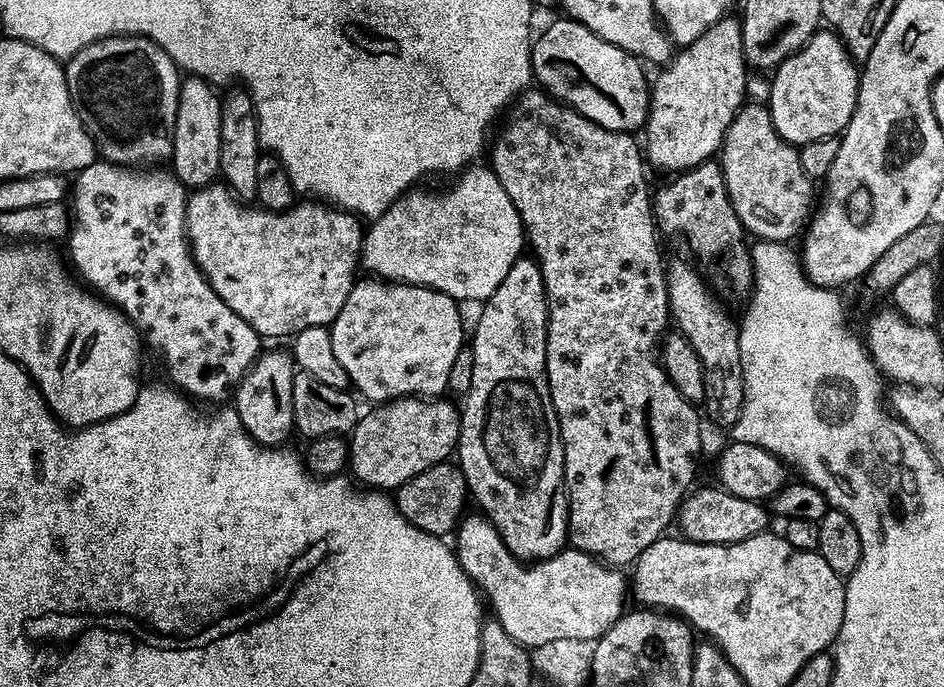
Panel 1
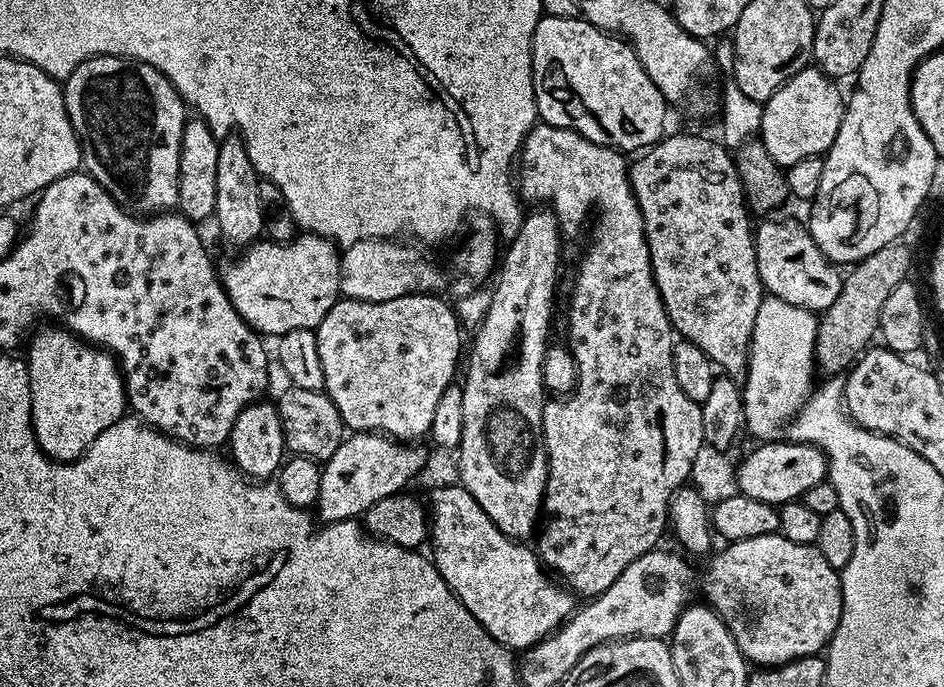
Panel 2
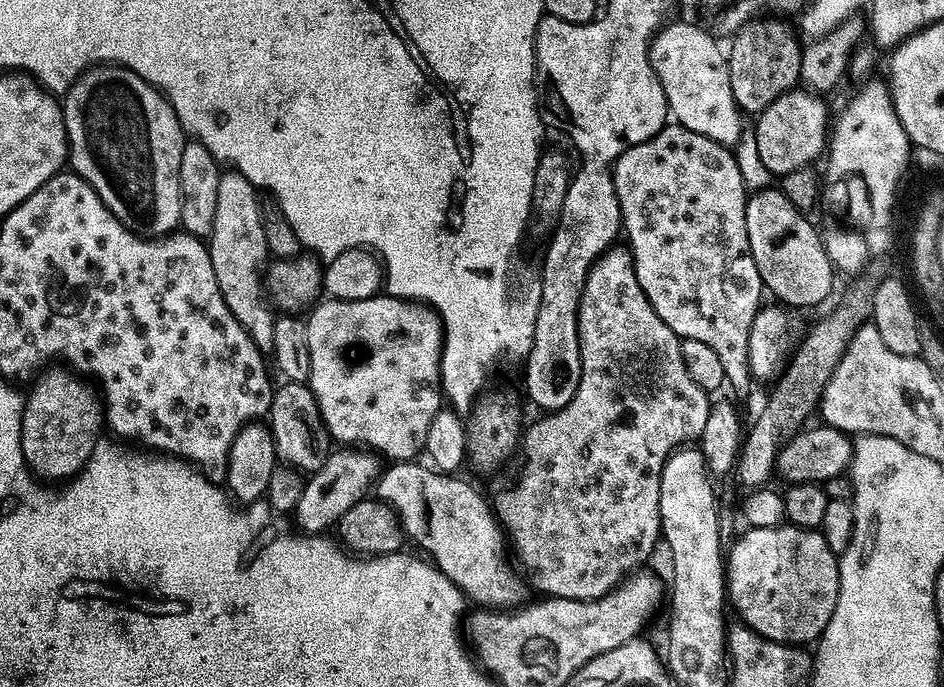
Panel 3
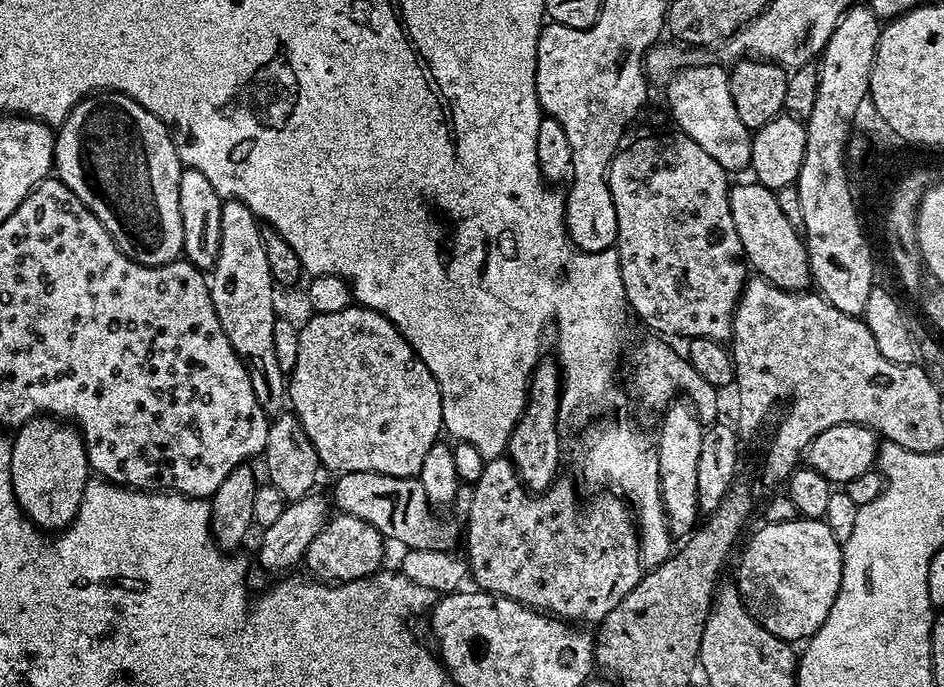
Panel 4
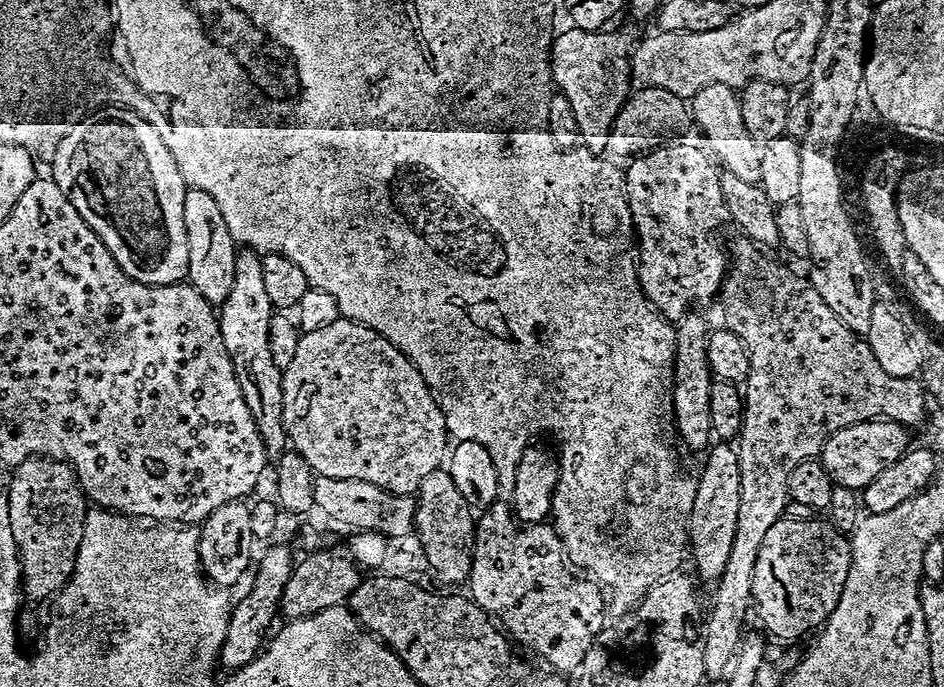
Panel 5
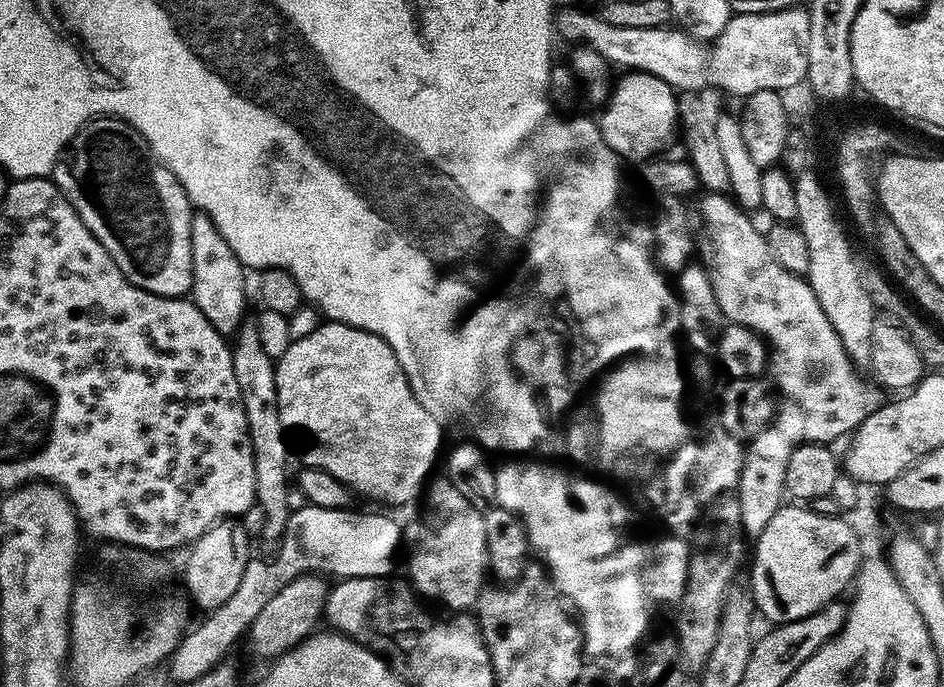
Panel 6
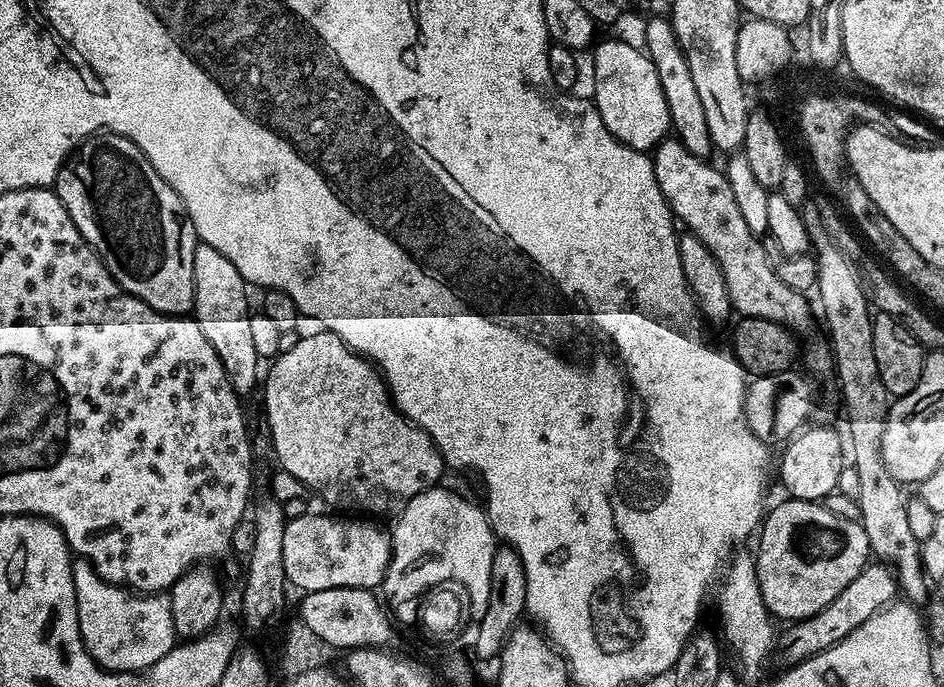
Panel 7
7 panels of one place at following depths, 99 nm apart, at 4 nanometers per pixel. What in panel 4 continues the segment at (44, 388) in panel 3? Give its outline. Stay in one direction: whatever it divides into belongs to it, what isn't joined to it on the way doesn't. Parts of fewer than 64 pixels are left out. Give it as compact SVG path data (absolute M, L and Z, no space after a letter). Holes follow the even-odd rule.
M47 414L32 417L15 432L16 440L14 436L11 441L10 474L20 511L41 530L67 528L80 509L84 487L90 479L84 437L71 423Z

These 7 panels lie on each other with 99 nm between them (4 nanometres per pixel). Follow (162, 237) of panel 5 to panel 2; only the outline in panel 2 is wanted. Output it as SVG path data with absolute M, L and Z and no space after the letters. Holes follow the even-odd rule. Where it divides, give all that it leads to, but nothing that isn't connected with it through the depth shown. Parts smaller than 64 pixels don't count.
M92 56L89 60L84 60L68 75L67 80L63 81L64 105L68 111L68 117L73 126L76 127L77 133L86 141L90 147L96 151L96 156L108 168L113 168L120 175L120 180L124 184L129 184L152 210L170 210L173 209L180 199L180 187L178 178L180 177L180 147L182 146L182 134L186 123L184 108L186 101L183 96L177 92L176 87L167 79L153 64L146 61L133 59L131 56Z

